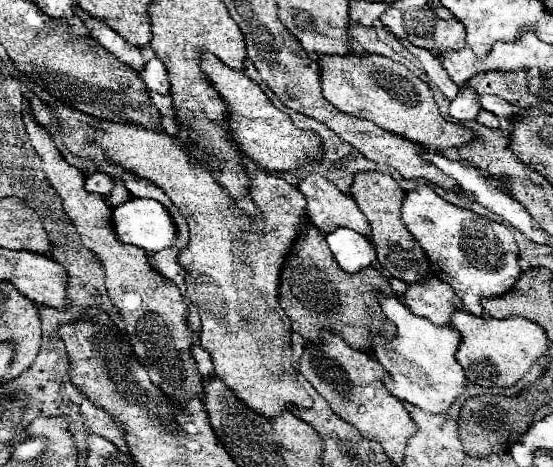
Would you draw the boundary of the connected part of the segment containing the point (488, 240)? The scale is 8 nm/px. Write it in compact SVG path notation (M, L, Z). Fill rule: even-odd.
M417 185L415 189L405 191L401 219L415 241L423 247L431 273L449 283L461 299L463 309L473 315L483 315L479 303L481 297L507 293L521 275L521 267L517 263L517 243L505 225L447 203L429 185Z

